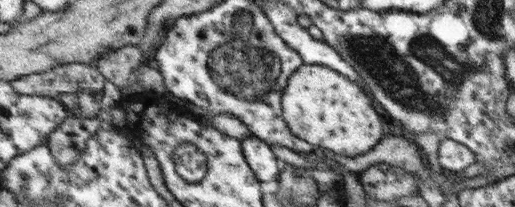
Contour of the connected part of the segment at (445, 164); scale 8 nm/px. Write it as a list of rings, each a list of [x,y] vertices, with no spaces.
[[[441,137],[437,146],[438,165],[446,174],[462,172],[462,170],[476,161],[476,155],[471,149],[455,140]]]

